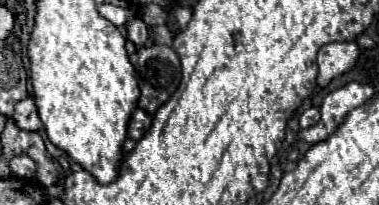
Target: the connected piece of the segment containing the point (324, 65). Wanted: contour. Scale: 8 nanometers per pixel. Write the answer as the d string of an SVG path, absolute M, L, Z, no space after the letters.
M343 41L343 43L329 43L319 49L317 63L319 63L319 77L317 83L325 87L331 79L347 73L359 57L357 41Z

